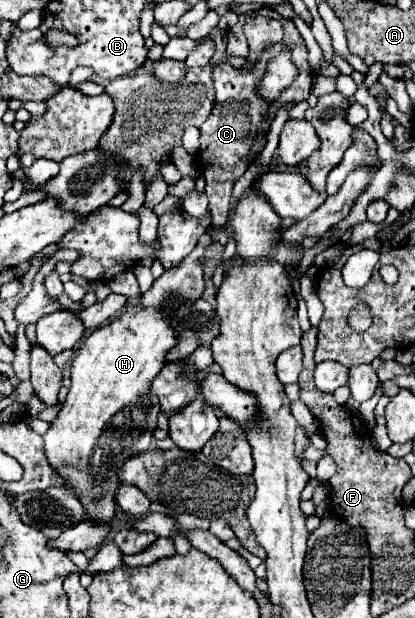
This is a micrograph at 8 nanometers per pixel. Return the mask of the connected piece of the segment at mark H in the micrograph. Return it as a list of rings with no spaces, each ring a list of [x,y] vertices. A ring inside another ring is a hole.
[[[122,272],[108,286],[128,298],[126,312],[110,324],[96,328],[76,348],[72,362],[72,386],[68,390],[62,412],[52,420],[44,436],[46,458],[72,486],[76,496],[86,504],[86,516],[112,522],[114,496],[118,490],[116,468],[130,454],[150,448],[160,402],[152,394],[150,384],[166,364],[166,354],[176,346],[178,336],[170,326],[172,310],[180,304],[170,298],[164,304],[146,308],[134,274]],[[100,498],[100,500],[92,500]]]

